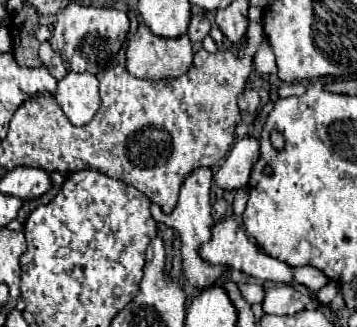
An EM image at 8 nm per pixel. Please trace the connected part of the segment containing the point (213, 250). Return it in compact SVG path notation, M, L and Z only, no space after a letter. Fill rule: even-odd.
M225 216L223 222L215 222L213 226L213 238L211 242L203 244L203 248L199 250L201 256L211 262L211 264L225 264L233 270L241 270L253 278L259 280L269 280L269 282L283 282L283 284L293 284L293 268L285 262L279 262L277 258L271 258L267 254L263 254L245 234L245 230L231 218Z

